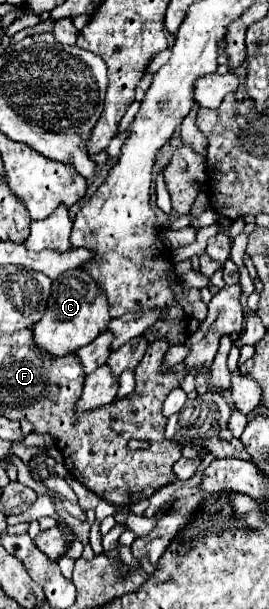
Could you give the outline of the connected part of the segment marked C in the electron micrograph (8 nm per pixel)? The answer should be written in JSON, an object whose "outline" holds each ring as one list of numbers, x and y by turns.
{"outline":[[82,268,68,270,52,282,48,310,34,326,34,342,40,350,46,350,54,356,64,356,68,352,76,352,80,346,86,346,88,336,96,338,98,332,102,334,110,320,112,316,108,310,108,302,104,294,100,294,100,286,96,286,92,276]]}

